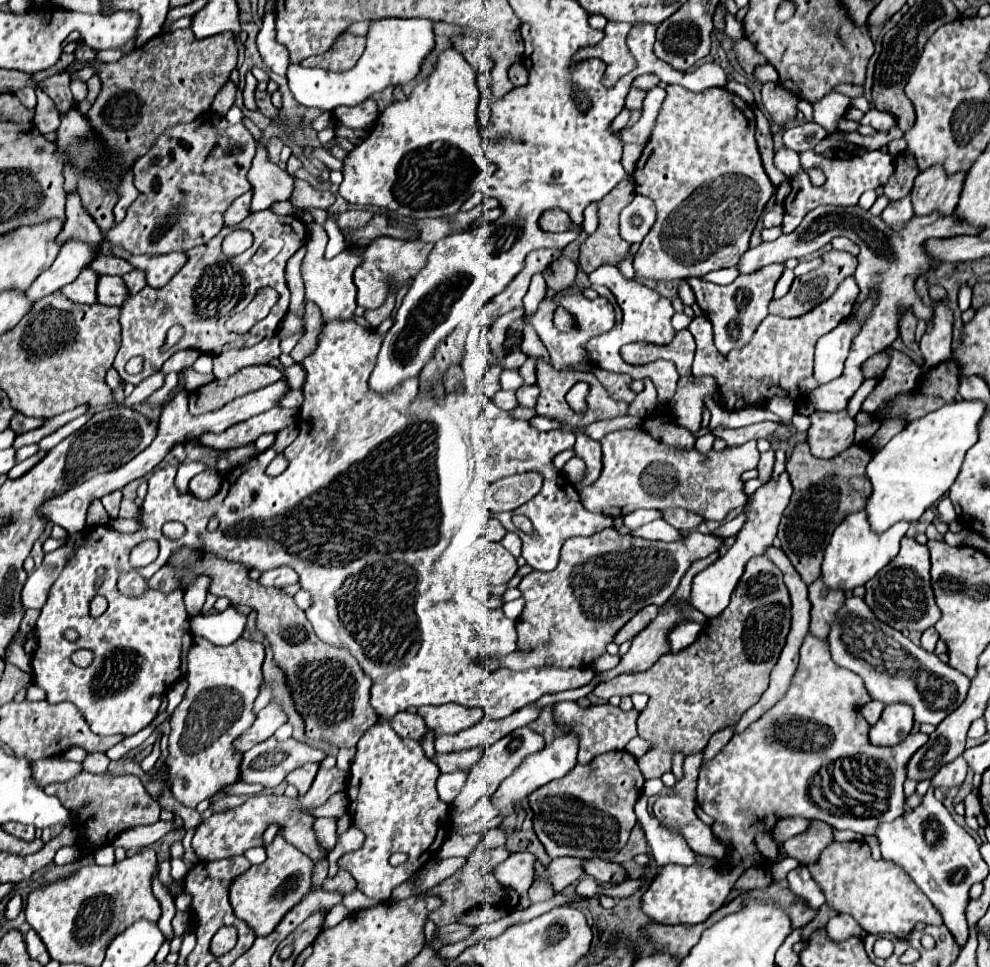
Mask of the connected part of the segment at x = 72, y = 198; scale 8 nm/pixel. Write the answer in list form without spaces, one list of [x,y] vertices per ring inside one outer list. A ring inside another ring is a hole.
[[[78,193],[68,195],[66,201],[66,223],[64,229],[58,235],[60,243],[66,243],[68,239],[84,239],[84,243],[92,243],[96,247],[96,243],[100,243],[100,229],[96,227],[94,219],[84,211]]]

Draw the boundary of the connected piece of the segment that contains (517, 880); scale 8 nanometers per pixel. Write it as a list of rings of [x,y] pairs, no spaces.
[[[520,851],[520,853],[512,853],[504,863],[500,863],[492,875],[504,883],[504,887],[510,887],[514,891],[520,893],[519,903],[514,907],[513,911],[523,910],[532,903],[528,898],[527,891],[532,885],[532,879],[536,875],[536,857],[528,851]]]

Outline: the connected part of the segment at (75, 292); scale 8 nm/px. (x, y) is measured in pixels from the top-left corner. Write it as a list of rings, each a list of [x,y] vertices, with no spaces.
[[[84,269],[84,273],[80,273],[76,281],[72,281],[68,287],[62,287],[60,293],[72,299],[74,303],[94,305],[96,303],[96,279],[98,275],[92,269]]]

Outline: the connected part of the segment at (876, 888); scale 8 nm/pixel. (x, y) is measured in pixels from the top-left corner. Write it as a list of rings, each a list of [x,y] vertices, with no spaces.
[[[862,841],[832,843],[820,853],[820,861],[808,865],[812,879],[822,887],[826,903],[836,913],[852,915],[868,933],[894,933],[904,937],[916,923],[942,925],[940,911],[926,899],[916,883],[892,861],[874,861]]]

